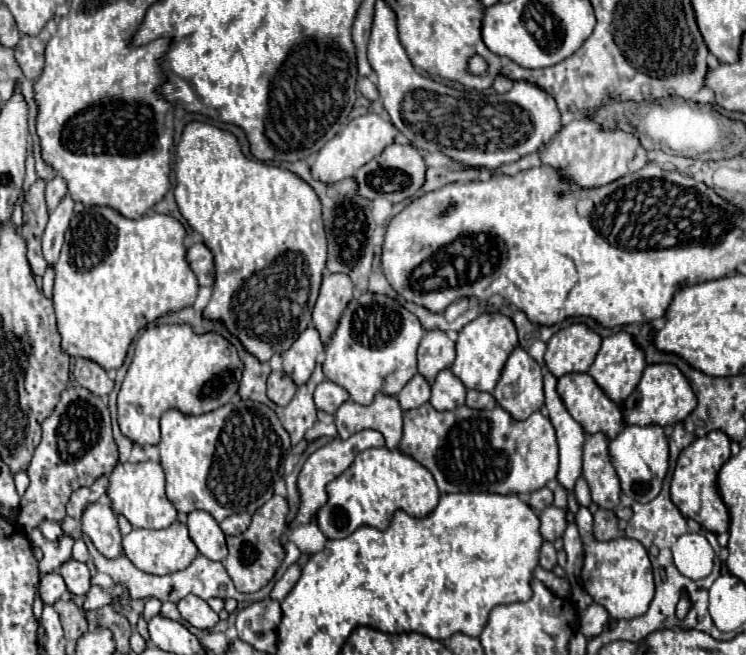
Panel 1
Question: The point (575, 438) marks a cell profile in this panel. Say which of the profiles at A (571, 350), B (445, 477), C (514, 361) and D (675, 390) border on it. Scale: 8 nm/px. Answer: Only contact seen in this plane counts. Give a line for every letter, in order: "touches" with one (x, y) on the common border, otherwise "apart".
A: touches (552, 372)
B: touches (557, 442)
C: touches (543, 388)
D: apart

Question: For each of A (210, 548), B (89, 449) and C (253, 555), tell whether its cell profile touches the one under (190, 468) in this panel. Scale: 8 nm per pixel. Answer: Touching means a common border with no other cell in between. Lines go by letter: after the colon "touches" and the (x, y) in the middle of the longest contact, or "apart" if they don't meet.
A: touches (205, 511)
B: apart
C: touches (261, 504)

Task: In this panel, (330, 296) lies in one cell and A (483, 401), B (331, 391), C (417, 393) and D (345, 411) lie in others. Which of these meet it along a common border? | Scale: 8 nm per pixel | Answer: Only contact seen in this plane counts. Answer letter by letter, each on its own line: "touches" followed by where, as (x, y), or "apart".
A: apart
B: apart
C: apart
D: apart

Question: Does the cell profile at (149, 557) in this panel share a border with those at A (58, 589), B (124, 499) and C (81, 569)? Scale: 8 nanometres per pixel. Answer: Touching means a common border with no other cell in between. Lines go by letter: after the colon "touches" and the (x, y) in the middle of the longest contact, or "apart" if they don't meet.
A: apart
B: touches (154, 529)
C: apart

